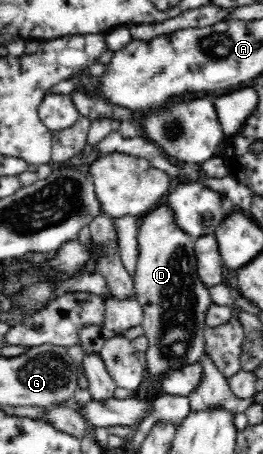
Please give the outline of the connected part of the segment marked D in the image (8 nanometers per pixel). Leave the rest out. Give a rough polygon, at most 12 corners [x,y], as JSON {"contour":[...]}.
{"contour":[[168,204],[140,217],[151,380],[199,363],[213,302]]}

